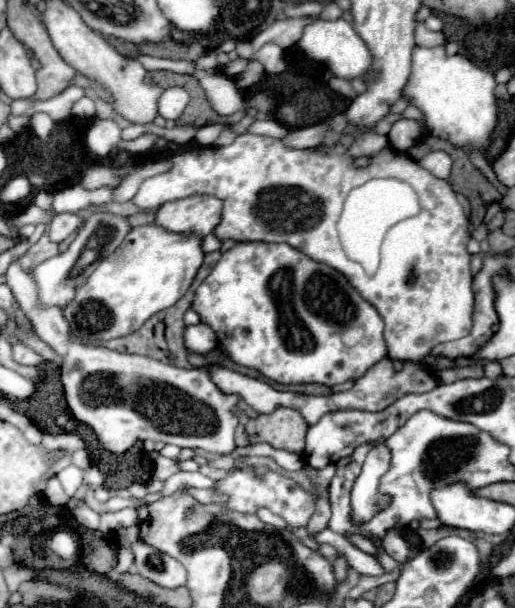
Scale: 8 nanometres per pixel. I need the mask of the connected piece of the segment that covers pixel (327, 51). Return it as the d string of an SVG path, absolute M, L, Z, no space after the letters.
M342 18L338 20L312 20L310 24L304 26L304 32L300 36L300 40L296 42L296 48L310 60L314 62L322 62L328 66L328 70L344 80L352 80L352 78L372 78L378 76L374 72L370 72L372 66L372 54L366 46L366 42L356 34L354 26Z

